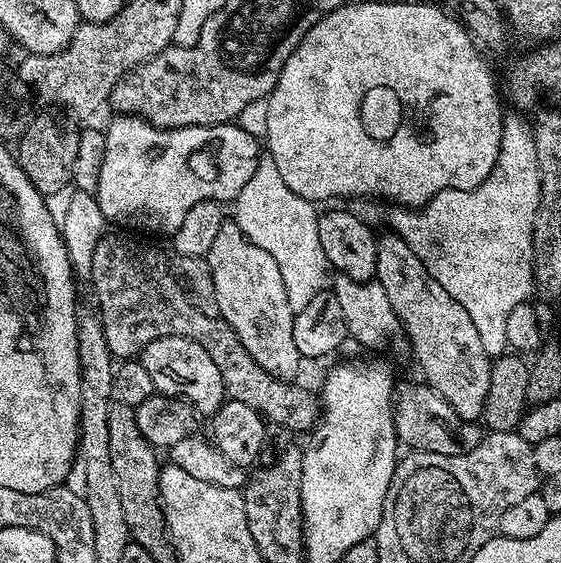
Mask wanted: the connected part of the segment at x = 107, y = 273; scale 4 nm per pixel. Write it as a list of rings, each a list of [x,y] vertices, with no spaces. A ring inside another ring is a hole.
[[[104,233],[88,262],[90,278],[94,281],[94,294],[98,297],[96,310],[102,319],[104,340],[111,355],[118,360],[133,359],[141,355],[142,349],[152,344],[152,340],[160,340],[160,336],[184,336],[200,344],[200,348],[204,348],[204,352],[212,356],[216,369],[220,371],[220,380],[230,398],[240,400],[240,404],[248,404],[248,408],[261,414],[267,423],[275,422],[291,432],[313,431],[320,417],[319,395],[315,391],[313,394],[312,391],[305,390],[302,386],[293,386],[293,381],[274,378],[267,370],[260,368],[260,364],[256,364],[256,360],[248,356],[244,344],[228,323],[222,321],[221,317],[204,316],[191,302],[186,301],[181,286],[172,280],[167,255],[162,255],[156,247],[149,246],[146,242],[137,242],[136,239],[129,238],[129,233],[116,233],[120,234]]]

